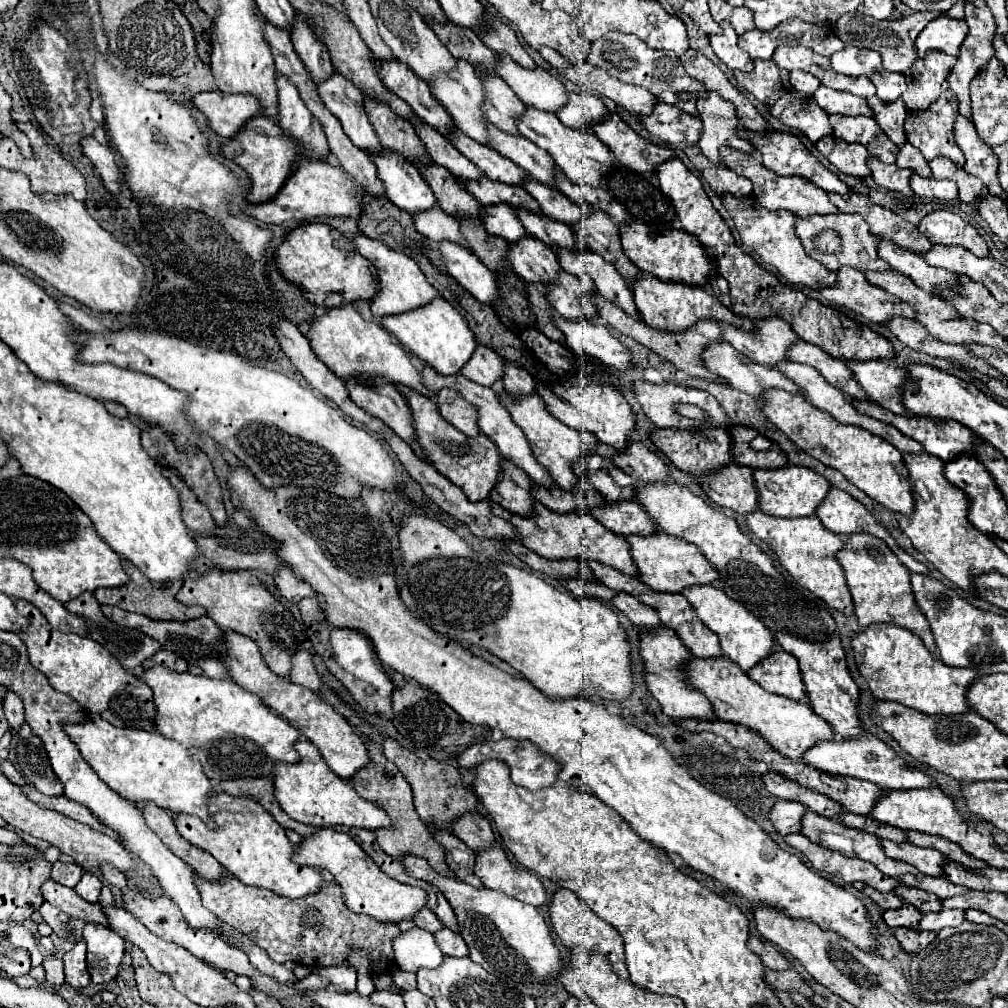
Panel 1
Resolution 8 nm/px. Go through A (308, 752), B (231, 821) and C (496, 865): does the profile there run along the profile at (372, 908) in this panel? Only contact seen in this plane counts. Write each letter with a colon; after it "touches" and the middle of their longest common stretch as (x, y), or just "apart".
A: touches (325, 826)
B: touches (302, 864)
C: apart

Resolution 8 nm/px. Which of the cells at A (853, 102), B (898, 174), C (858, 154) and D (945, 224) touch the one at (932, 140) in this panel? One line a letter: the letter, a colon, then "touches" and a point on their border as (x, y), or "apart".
A: apart
B: apart
C: apart
D: apart

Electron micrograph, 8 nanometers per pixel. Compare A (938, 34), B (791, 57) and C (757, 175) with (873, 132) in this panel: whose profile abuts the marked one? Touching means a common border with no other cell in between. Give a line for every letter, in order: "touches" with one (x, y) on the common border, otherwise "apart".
A: apart
B: apart
C: apart

